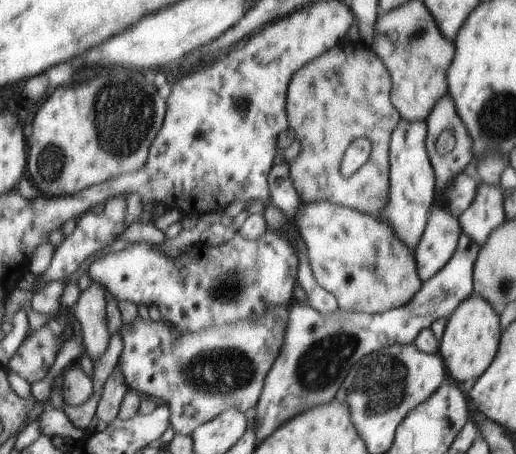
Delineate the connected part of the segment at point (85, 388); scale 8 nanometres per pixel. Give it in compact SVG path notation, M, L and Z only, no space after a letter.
M73 362L64 369L64 383L61 387L64 403L71 406L79 406L90 401L93 393L93 381L82 369L78 362Z

